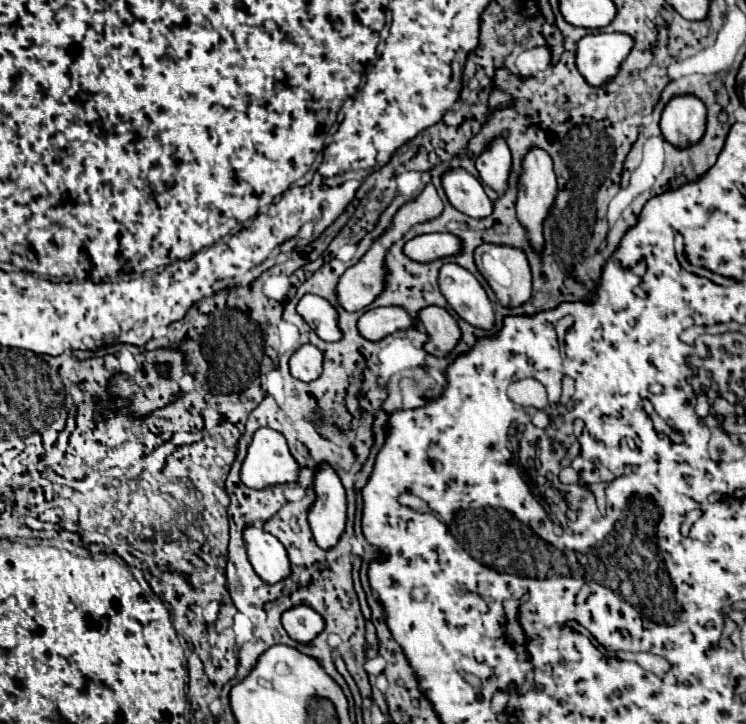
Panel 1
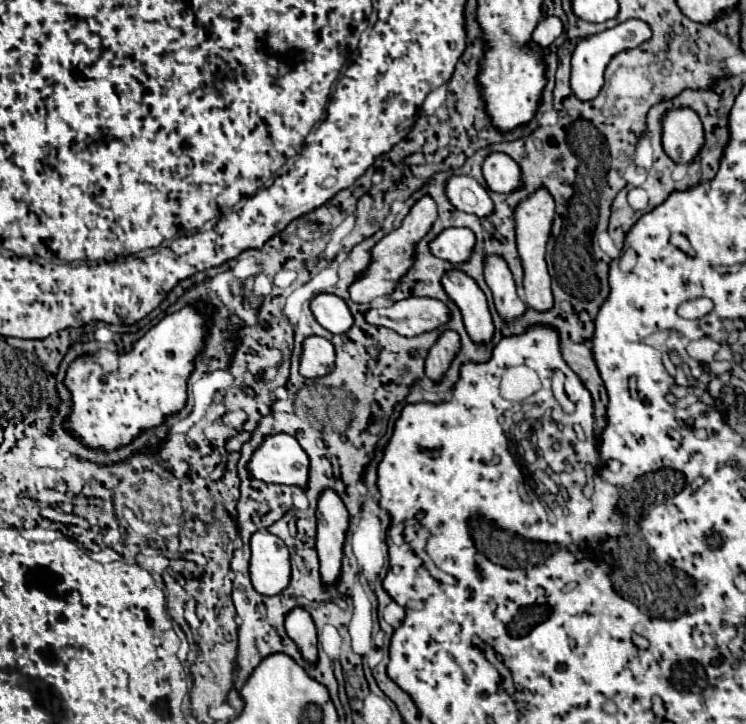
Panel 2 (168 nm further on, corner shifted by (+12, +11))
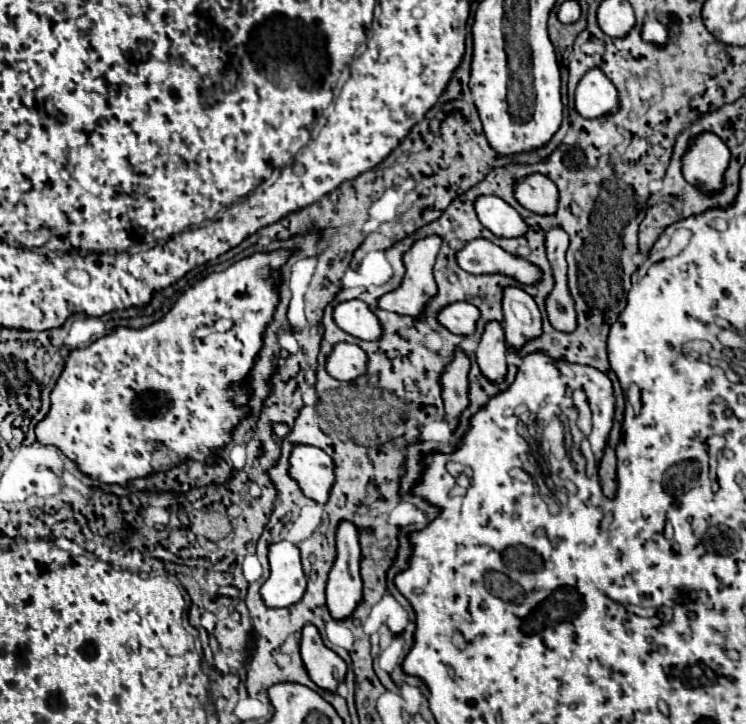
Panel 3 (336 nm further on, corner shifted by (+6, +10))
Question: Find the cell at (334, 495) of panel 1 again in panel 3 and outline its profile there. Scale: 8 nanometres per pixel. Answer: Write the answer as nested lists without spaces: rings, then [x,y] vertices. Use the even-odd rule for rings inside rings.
[[[342,521],[338,525],[336,549],[338,549],[338,557],[328,577],[326,599],[328,599],[330,615],[336,621],[342,621],[348,619],[358,607],[358,603],[362,601],[358,531],[350,521]]]

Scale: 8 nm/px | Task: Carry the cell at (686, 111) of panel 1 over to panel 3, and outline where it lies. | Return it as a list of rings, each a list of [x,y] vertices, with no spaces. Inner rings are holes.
[[[712,133],[698,135],[682,159],[682,173],[690,185],[702,193],[718,193],[722,189],[722,173],[730,163],[730,149]]]

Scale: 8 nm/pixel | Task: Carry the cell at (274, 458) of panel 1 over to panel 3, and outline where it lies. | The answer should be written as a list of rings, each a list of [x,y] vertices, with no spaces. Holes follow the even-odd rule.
[[[296,445],[290,457],[290,475],[300,483],[306,497],[326,503],[334,485],[334,461],[318,447]]]

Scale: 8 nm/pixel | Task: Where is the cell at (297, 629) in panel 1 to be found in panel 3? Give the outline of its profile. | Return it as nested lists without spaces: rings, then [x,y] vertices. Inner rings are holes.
[[[306,625],[302,631],[302,661],[310,679],[324,691],[338,693],[338,687],[346,677],[346,663],[332,649],[322,643],[322,637],[314,625]]]

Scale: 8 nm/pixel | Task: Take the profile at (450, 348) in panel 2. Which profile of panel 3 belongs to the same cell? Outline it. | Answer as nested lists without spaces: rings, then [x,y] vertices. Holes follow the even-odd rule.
[[[456,349],[454,361],[446,367],[442,375],[442,399],[446,407],[446,419],[450,425],[450,431],[454,433],[462,411],[468,407],[468,371],[470,371],[470,359],[462,349]]]

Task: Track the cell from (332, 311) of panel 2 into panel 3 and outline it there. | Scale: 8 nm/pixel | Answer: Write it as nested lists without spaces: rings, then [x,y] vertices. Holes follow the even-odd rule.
[[[360,299],[340,303],[334,309],[334,321],[340,329],[344,329],[346,333],[350,333],[358,339],[376,341],[382,337],[382,325],[380,325],[378,317]]]

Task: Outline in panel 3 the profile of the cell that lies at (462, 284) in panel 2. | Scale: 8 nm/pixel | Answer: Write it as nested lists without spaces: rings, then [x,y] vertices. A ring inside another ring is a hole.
[[[492,321],[486,325],[486,331],[482,335],[482,341],[476,351],[476,361],[482,371],[482,375],[492,383],[502,383],[506,379],[506,339],[502,325]]]

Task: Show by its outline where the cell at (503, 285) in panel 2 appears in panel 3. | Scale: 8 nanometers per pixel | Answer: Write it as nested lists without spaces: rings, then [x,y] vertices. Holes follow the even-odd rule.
[[[506,287],[504,289],[504,335],[506,343],[520,351],[530,339],[542,335],[542,315],[534,299],[518,289]]]

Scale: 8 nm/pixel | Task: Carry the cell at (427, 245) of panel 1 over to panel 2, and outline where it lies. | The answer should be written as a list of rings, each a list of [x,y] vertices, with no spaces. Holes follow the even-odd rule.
[[[446,228],[428,246],[434,256],[452,264],[460,264],[466,262],[472,252],[474,232],[468,228]]]

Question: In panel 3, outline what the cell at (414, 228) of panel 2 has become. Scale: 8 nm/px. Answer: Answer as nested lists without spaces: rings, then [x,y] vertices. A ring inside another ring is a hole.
[[[436,235],[426,237],[422,241],[416,241],[412,245],[412,249],[404,255],[404,265],[406,265],[404,281],[396,291],[390,291],[390,293],[380,297],[380,303],[378,303],[380,309],[400,313],[400,315],[410,315],[412,319],[420,319],[424,315],[424,311],[428,307],[428,301],[432,297],[436,297],[436,293],[438,293],[438,285],[436,285],[436,279],[432,275],[432,267],[434,267],[434,259],[440,251],[440,245],[442,245],[442,239],[436,237]]]

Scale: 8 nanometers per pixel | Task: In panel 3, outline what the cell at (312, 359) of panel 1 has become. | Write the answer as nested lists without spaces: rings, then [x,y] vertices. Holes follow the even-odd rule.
[[[338,343],[326,361],[326,369],[338,381],[354,381],[366,373],[366,351],[352,343]]]

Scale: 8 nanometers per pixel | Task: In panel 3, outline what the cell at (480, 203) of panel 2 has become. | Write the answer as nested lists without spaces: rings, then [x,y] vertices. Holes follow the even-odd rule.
[[[478,197],[476,199],[476,213],[480,223],[490,229],[496,237],[522,237],[526,233],[526,221],[522,221],[520,213],[510,207],[506,201],[500,197]]]

